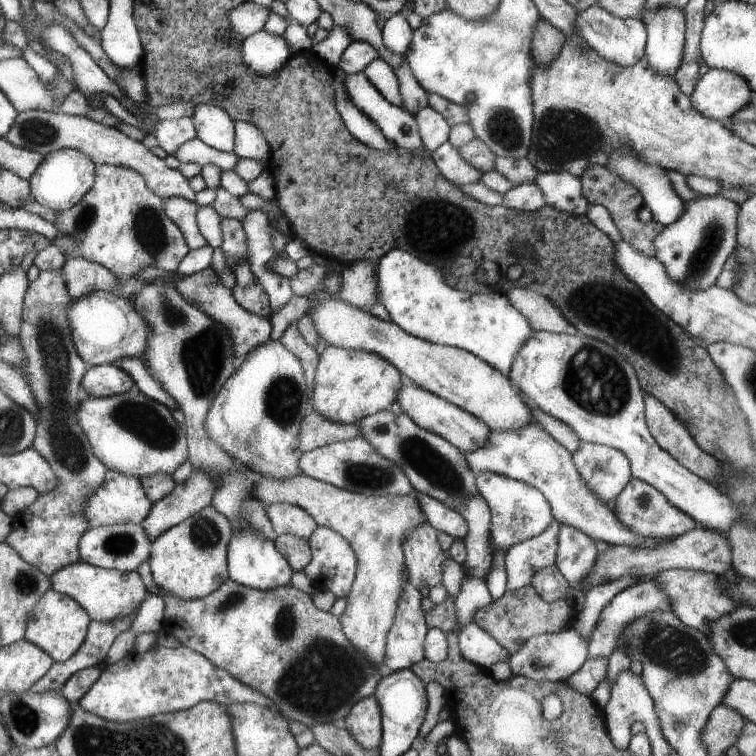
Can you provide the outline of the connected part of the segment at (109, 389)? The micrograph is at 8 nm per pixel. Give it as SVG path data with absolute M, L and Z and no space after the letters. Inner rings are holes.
M112 363L94 365L86 372L82 381L83 392L94 397L122 394L134 385L133 378Z

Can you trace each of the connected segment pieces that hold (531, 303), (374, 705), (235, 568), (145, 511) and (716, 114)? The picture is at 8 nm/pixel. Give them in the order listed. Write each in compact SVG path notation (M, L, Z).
M514 287L507 294L512 306L526 317L534 331L548 331L578 335L579 330L571 325L548 297L537 293L535 288Z
M374 694L358 701L341 725L366 749L378 748L384 736L384 723L381 705Z
M232 531L230 539L228 561L229 578L238 584L258 589L259 591L273 591L291 584L293 569L285 555L277 549L274 539L267 539L261 531Z
M109 469L106 472L105 485L102 485L101 489L98 488L97 492L89 498L85 506L85 514L92 527L114 523L138 524L144 522L152 512L153 503L145 493L141 479Z
M710 69L691 94L692 106L711 119L726 122L752 101L754 92L745 78L724 69Z

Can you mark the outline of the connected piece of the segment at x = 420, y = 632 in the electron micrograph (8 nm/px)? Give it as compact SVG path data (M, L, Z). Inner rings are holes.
M406 571L405 593L402 593L401 601L398 603L396 618L389 630L387 652L384 662L386 672L396 672L402 669L410 669L412 665L425 660L425 636L429 629L425 621L426 602L420 595L420 591L410 582Z

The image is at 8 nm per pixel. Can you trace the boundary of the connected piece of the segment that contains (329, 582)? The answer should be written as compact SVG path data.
M317 525L316 530L313 530L307 539L312 550L312 560L303 571L312 580L314 588L321 591L330 590L337 598L348 598L357 576L356 551L341 534L322 525Z

